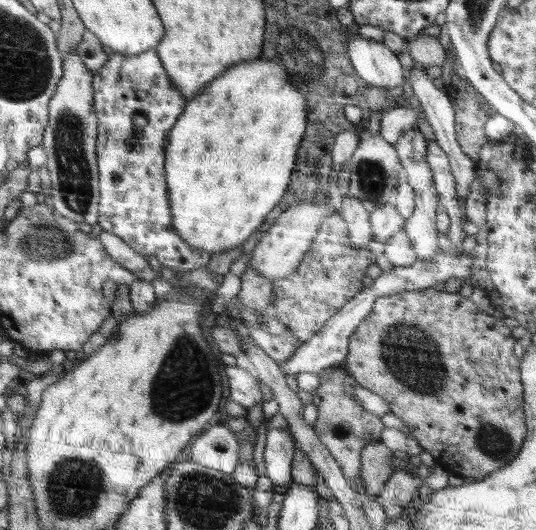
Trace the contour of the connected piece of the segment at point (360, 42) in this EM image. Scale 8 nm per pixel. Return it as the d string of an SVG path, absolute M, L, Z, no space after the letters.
M359 34L355 39L348 42L348 56L353 62L355 72L359 74L369 85L373 87L389 86L389 90L397 88L403 84L403 68L397 56L386 45L379 41L362 38Z

